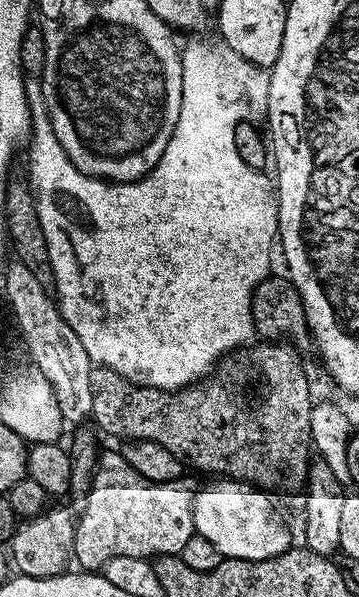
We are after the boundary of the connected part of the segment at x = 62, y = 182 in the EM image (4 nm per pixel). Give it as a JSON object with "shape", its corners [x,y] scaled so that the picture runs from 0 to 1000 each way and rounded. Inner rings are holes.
{"shape":[[[563,65],[521,67],[529,70],[507,82],[507,114],[524,119],[524,126],[507,131],[501,199],[479,219],[479,233],[468,233],[468,246],[446,273],[435,273],[435,280],[384,303],[281,303],[276,296],[226,290],[201,273],[201,266],[189,266],[178,246],[167,246],[167,233],[156,233],[156,219],[145,219],[145,199],[134,199],[134,179],[123,173],[114,134],[100,129],[72,129],[72,164],[84,181],[78,305],[95,325],[111,377],[131,402],[134,434],[142,436],[145,454],[153,457],[156,491],[167,503],[173,533],[192,541],[201,554],[212,554],[212,568],[234,575],[234,588],[245,588],[251,603],[265,613],[323,621],[345,628],[368,643],[401,645],[412,652],[493,655],[510,648],[538,647],[560,640],[599,616],[602,608],[677,583],[710,563],[702,501],[719,476],[755,456],[752,429],[769,424],[769,405],[777,402],[766,305],[755,298],[749,303],[730,291],[727,281],[680,273],[652,231],[652,216],[666,201],[688,194],[685,176],[708,176],[716,169],[719,174],[738,171],[752,151],[752,124],[738,114],[682,102],[666,89],[646,85],[646,79],[610,67],[552,67]]]}

